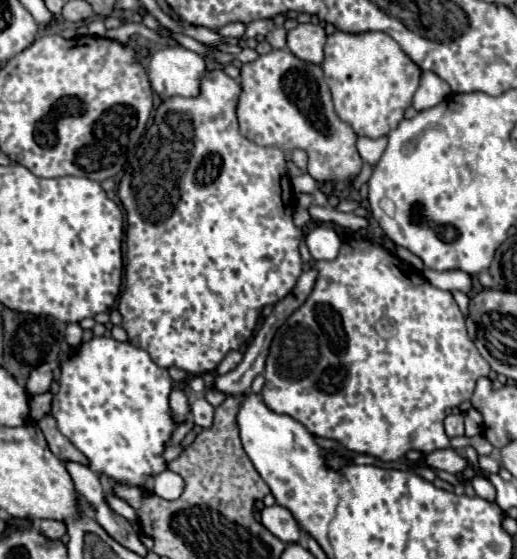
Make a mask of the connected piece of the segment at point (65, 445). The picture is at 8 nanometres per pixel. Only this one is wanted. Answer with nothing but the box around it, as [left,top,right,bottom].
[37,414,89,466]

